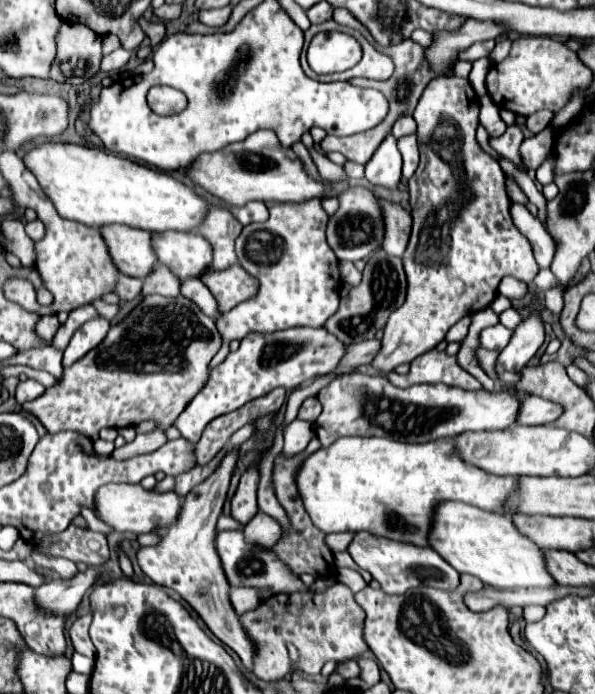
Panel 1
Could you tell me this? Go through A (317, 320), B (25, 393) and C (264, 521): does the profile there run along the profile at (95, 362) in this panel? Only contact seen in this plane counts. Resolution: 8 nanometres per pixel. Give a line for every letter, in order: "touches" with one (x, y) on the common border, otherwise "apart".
A: touches (219, 348)
B: touches (34, 399)
C: apart

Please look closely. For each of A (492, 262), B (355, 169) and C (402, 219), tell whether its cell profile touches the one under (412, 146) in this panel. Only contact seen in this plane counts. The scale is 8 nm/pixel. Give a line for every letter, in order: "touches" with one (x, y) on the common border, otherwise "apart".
A: touches (419, 155)
B: apart
C: apart

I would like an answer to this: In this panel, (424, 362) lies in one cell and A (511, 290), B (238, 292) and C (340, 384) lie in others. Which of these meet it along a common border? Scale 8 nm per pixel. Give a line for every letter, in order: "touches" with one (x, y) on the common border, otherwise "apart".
A: apart
B: apart
C: touches (429, 383)

